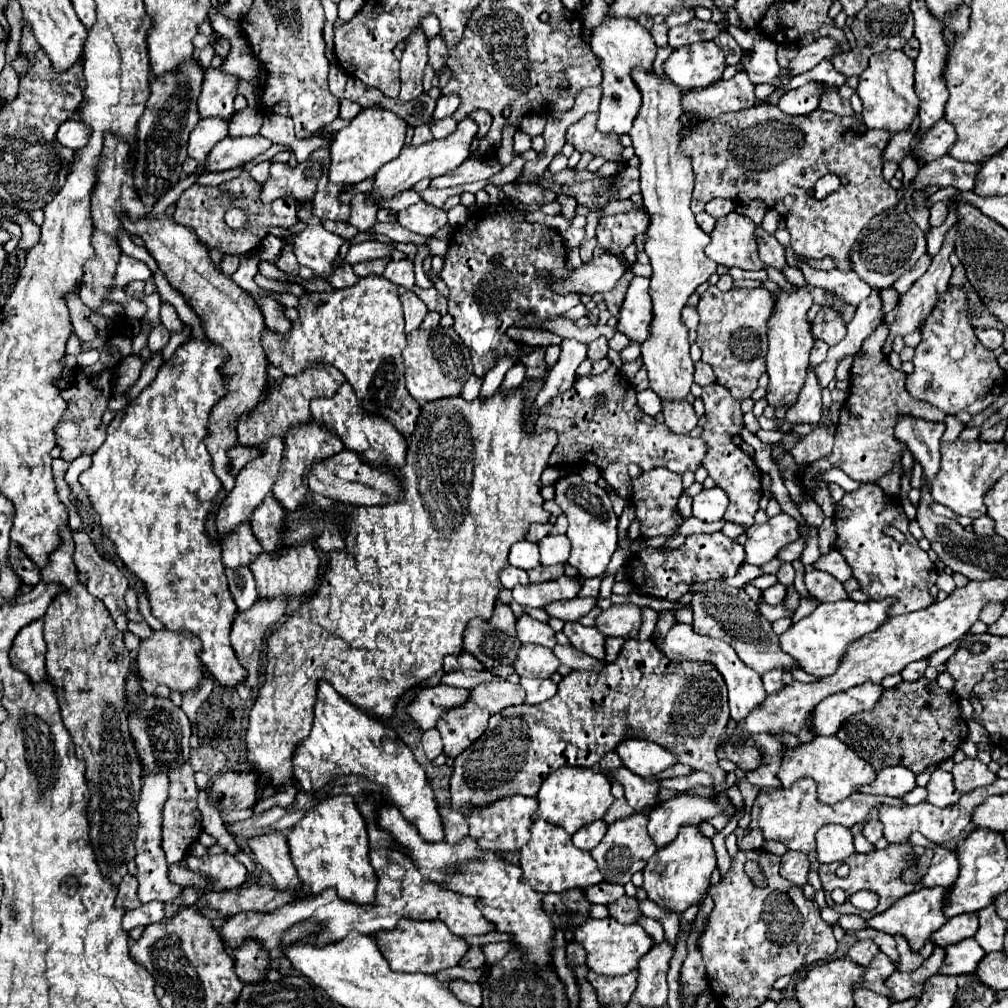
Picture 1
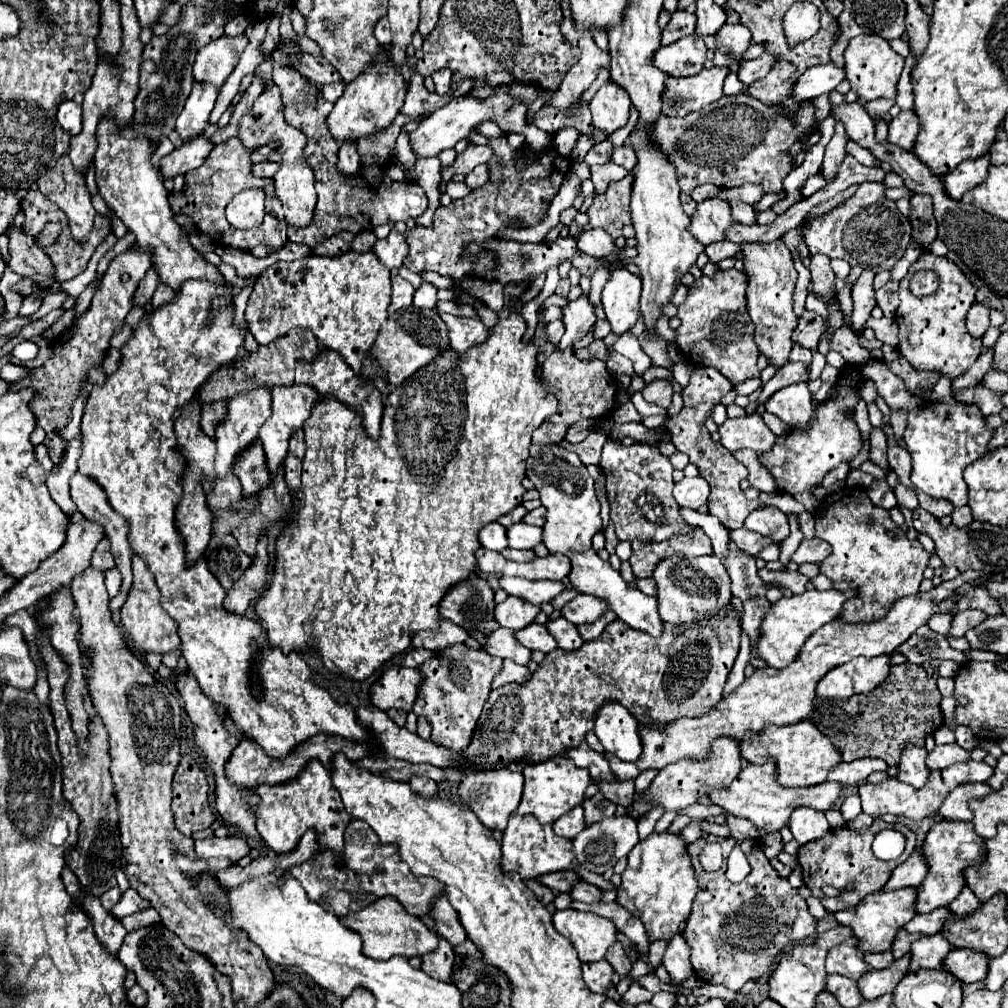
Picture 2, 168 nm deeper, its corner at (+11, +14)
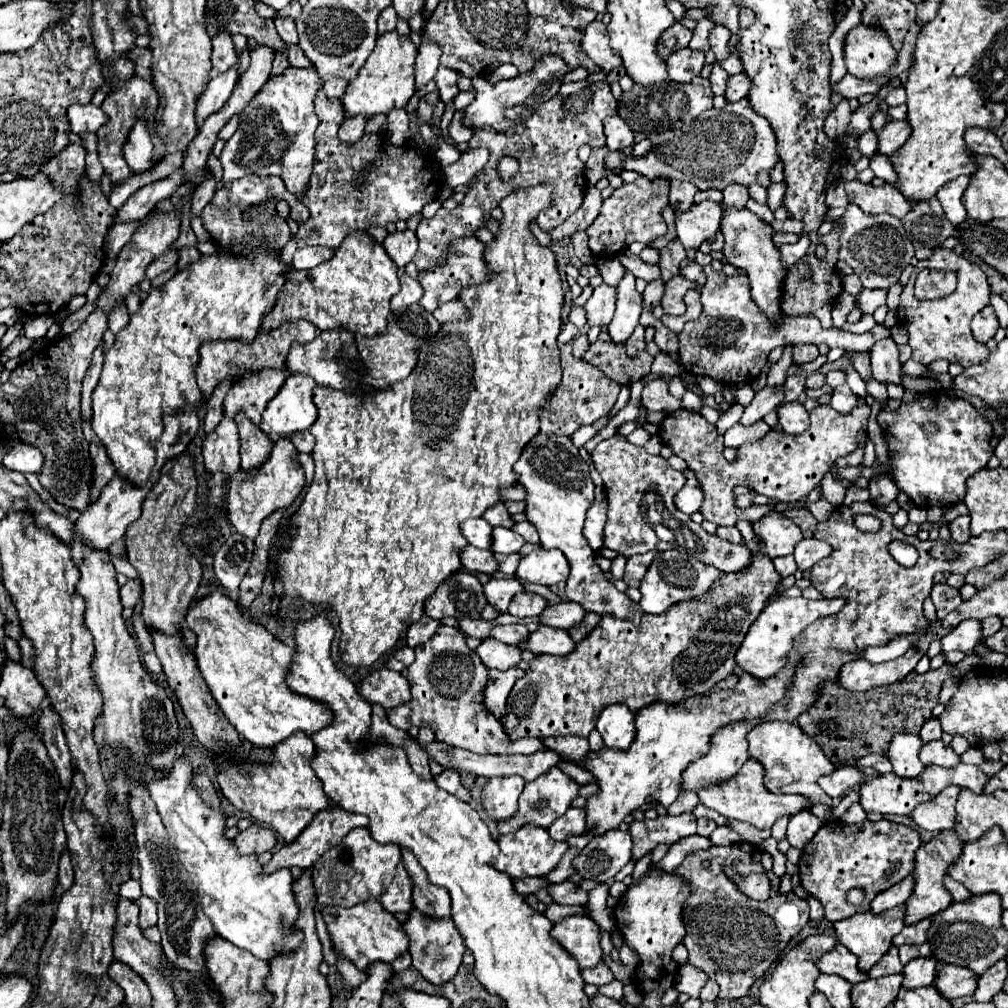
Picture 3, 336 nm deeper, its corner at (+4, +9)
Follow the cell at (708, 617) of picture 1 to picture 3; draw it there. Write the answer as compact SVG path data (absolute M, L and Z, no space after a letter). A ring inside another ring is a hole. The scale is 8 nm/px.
M666 550L666 552L660 552L658 556L654 556L652 566L648 566L648 574L644 574L644 582L640 582L640 586L638 586L638 590L642 594L638 604L648 614L662 614L664 610L668 610L672 604L676 604L680 600L700 598L700 596L708 594L712 582L722 576L724 576L724 572L716 570L714 566L702 564L696 558L682 556L680 550Z

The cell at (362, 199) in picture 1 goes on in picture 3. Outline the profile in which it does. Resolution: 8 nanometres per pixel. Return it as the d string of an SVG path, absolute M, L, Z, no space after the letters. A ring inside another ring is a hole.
M344 118L342 126L340 126L340 132L338 132L338 138L342 142L352 144L352 142L362 138L364 126L366 126L366 118Z

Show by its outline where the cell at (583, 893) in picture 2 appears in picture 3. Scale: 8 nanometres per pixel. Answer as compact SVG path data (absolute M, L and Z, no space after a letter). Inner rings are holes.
M572 882L552 884L552 886L548 886L548 894L552 896L552 900L556 904L582 904L584 906L588 902L588 894Z

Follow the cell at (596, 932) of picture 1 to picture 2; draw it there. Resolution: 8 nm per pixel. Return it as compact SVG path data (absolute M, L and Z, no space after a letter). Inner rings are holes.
M563 909L563 911L557 911L555 917L553 917L553 925L555 929L567 937L573 947L577 949L579 953L579 959L605 959L605 953L607 949L617 943L617 927L611 919L607 917L601 917L597 913L589 913L589 911L577 911L577 909Z

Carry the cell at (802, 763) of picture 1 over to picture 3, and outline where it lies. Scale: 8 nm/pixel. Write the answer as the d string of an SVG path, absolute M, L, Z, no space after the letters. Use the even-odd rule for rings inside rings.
M766 722L756 726L748 736L748 756L764 766L764 786L772 794L802 794L812 802L833 807L832 798L818 786L818 778L834 770L832 762L824 756L820 746L806 736L800 726L786 722Z

